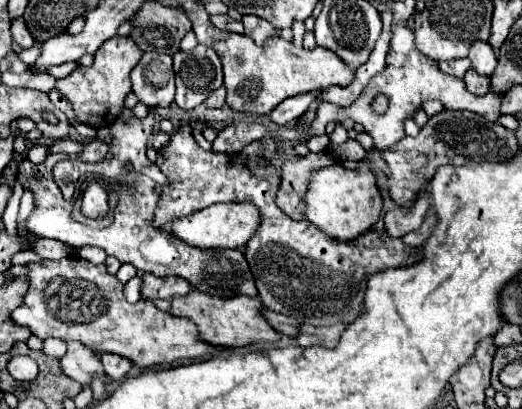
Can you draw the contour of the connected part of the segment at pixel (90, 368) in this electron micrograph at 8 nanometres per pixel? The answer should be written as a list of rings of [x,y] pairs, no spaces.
[[[81,342],[67,344],[67,354],[61,358],[61,370],[69,378],[77,380],[79,384],[91,384],[91,378],[95,374],[99,374],[103,380],[107,380],[101,370],[99,358]]]

